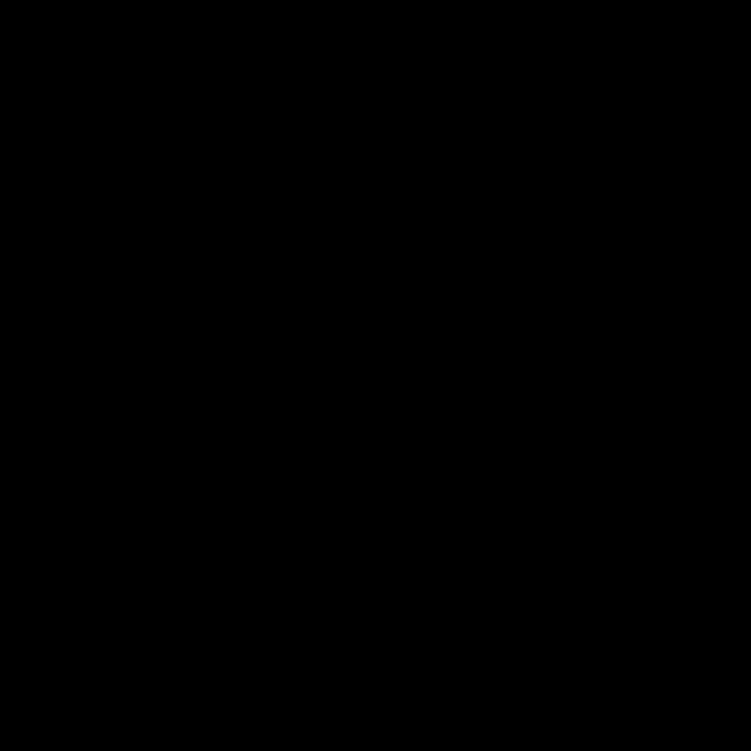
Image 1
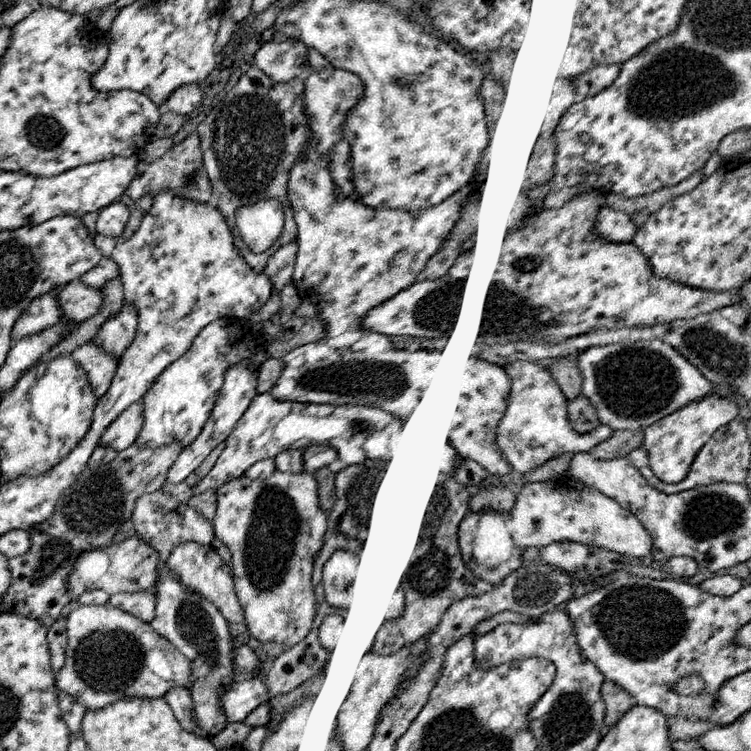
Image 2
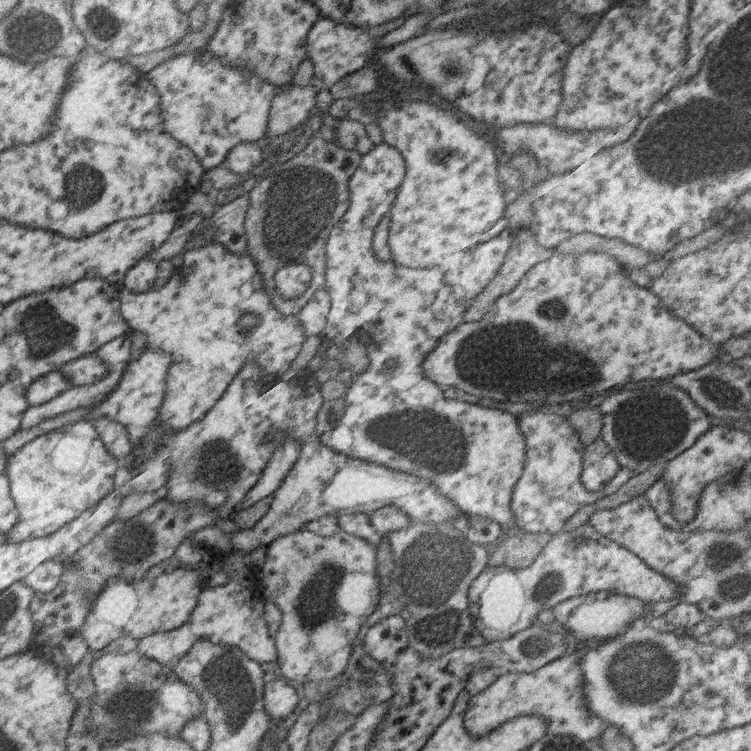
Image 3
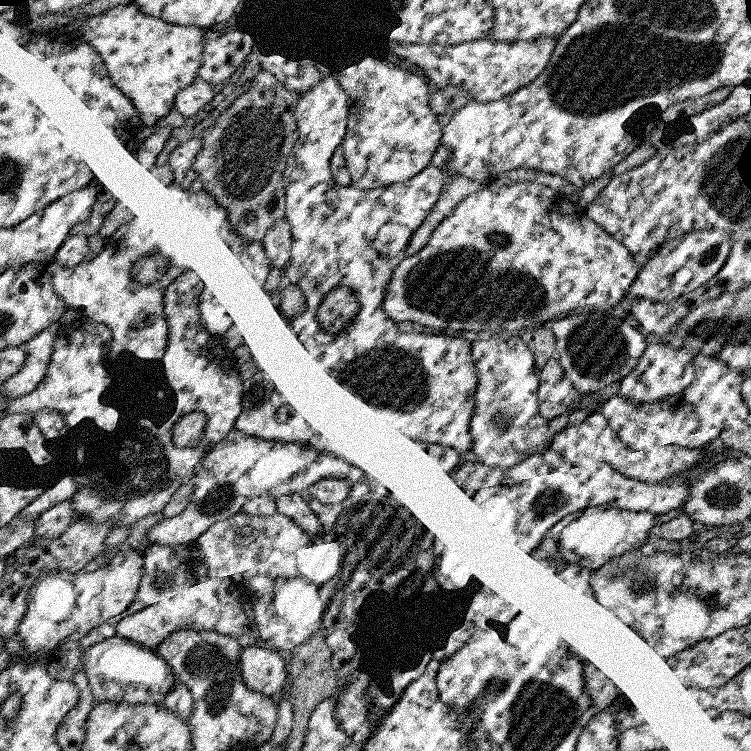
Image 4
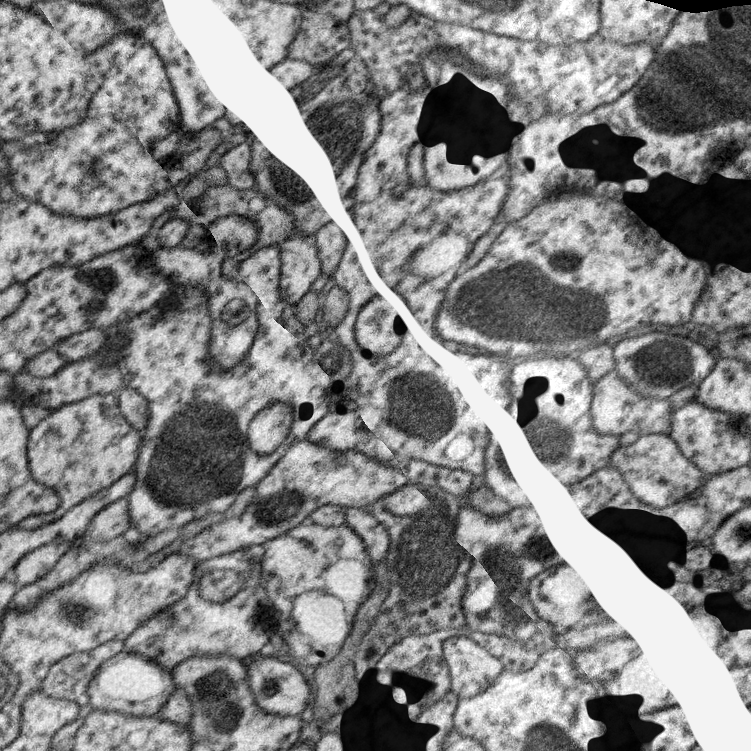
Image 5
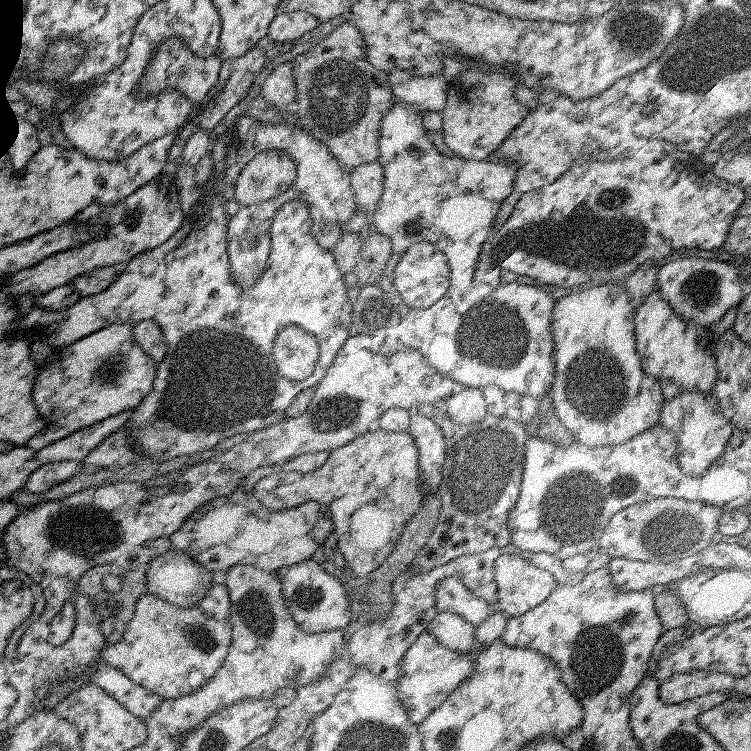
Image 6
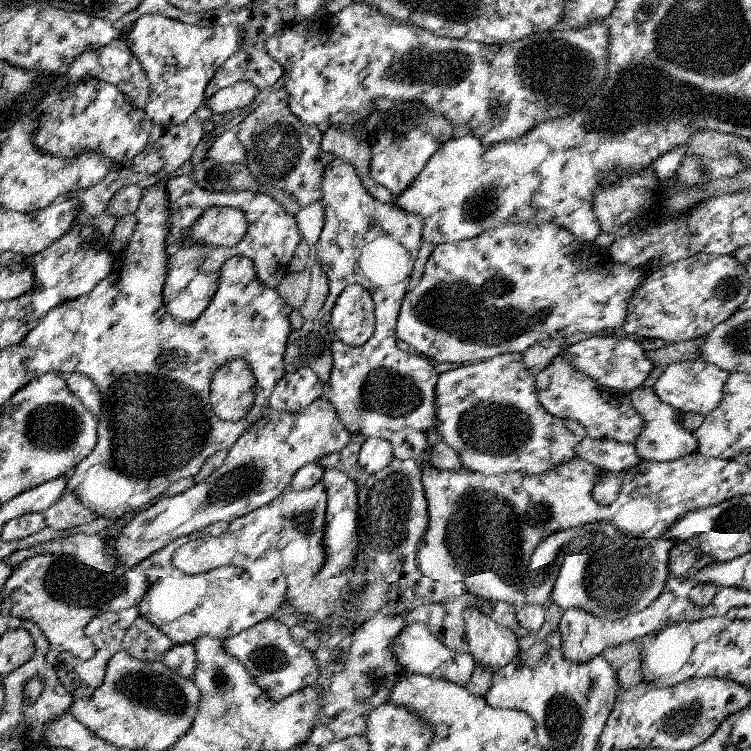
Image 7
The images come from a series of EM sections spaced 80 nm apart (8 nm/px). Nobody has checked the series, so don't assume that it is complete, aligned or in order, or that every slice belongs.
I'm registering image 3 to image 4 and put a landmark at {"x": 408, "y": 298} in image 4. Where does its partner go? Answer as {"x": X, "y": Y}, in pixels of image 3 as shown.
{"x": 459, "y": 365}

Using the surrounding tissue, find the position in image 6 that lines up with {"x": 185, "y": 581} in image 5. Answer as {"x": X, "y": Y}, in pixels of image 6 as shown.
{"x": 242, "y": 481}

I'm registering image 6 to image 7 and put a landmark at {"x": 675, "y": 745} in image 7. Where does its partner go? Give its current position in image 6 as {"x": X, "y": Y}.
{"x": 728, "y": 674}

